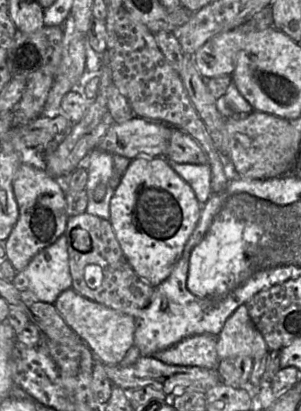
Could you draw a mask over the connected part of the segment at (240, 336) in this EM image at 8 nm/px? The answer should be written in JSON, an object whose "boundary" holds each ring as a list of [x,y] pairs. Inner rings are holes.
{"boundary":[[[245,304],[240,305],[226,320],[217,335],[216,350],[220,360],[236,356],[255,359],[268,354],[264,337],[251,320]]]}

